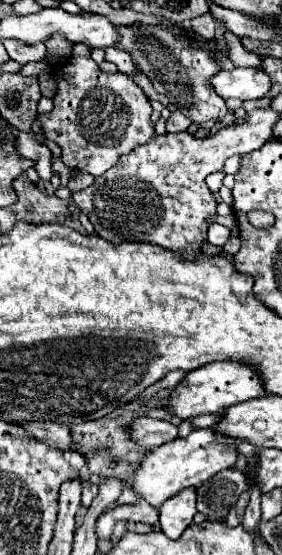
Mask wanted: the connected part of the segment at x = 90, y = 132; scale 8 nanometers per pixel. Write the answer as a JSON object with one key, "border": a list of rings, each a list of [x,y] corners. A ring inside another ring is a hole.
{"border":[[[75,45],[71,59],[55,67],[53,77],[57,81],[55,109],[39,115],[39,121],[45,135],[61,147],[61,159],[67,167],[97,177],[111,169],[119,155],[153,139],[155,129],[149,121],[153,109],[143,89],[123,73],[103,73],[91,59],[87,45]]]}

